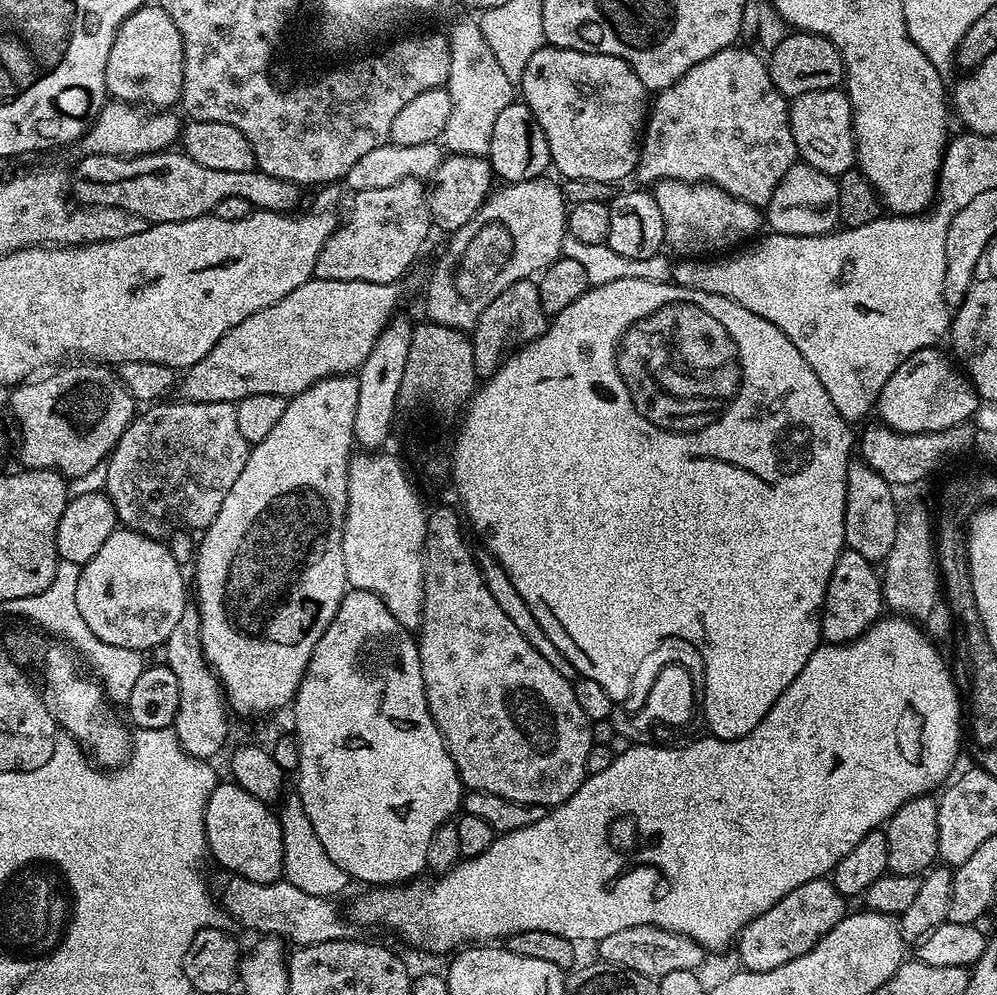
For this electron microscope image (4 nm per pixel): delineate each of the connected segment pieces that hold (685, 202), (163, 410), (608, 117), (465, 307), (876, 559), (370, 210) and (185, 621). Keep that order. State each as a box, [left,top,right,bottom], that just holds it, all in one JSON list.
[[652,180,764,258],[103,399,250,538],[518,46,646,184],[427,179,569,330],[843,461,900,564],[315,179,434,284],[163,607,230,760]]

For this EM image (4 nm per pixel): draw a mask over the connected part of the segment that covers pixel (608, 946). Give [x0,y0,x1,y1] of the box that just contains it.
[598,924,706,978]

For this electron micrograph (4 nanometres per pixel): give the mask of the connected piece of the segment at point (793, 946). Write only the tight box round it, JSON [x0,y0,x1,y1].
[734,879,846,972]

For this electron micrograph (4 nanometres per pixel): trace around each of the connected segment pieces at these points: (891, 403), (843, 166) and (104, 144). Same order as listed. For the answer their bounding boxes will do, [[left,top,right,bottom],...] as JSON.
[[876,347,980,433],[788,88,856,178],[78,102,182,156]]

